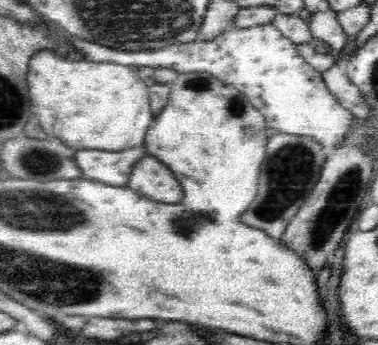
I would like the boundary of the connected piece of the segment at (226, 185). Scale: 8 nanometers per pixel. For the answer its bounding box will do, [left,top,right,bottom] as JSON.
[143,72,269,214]

